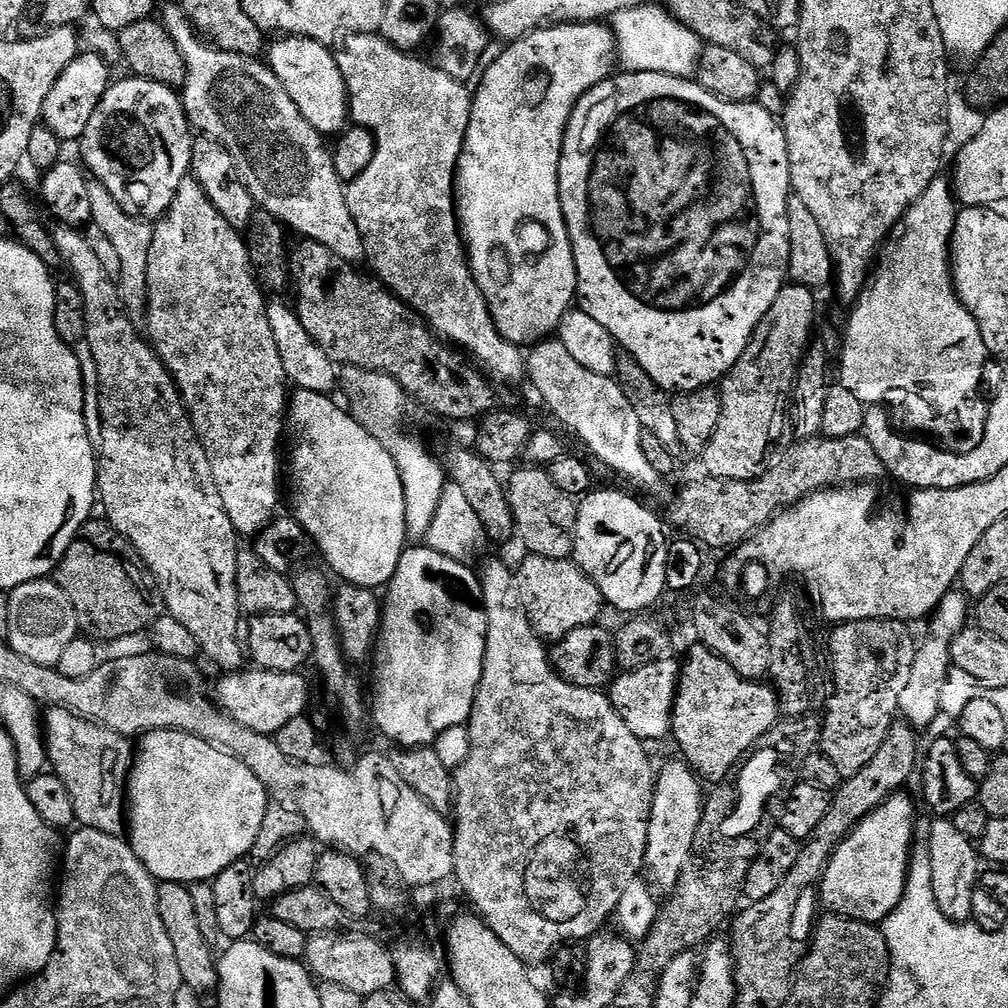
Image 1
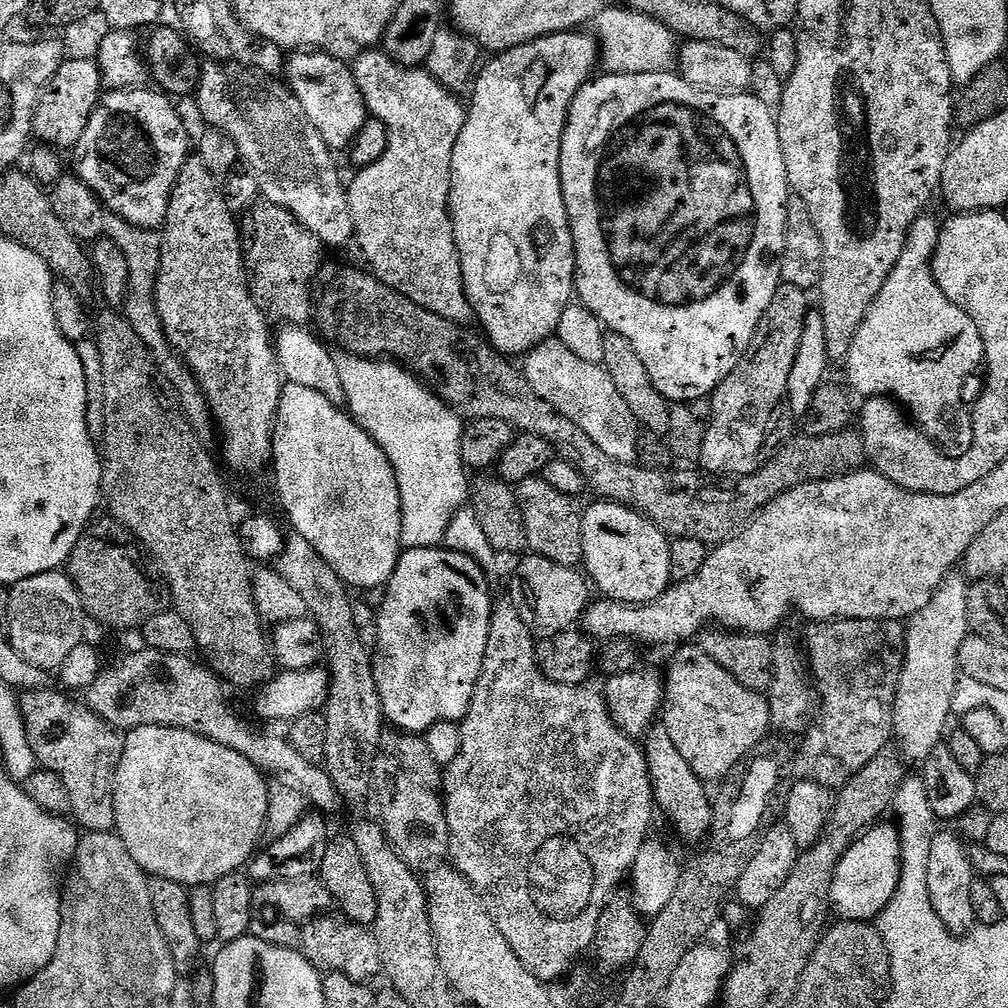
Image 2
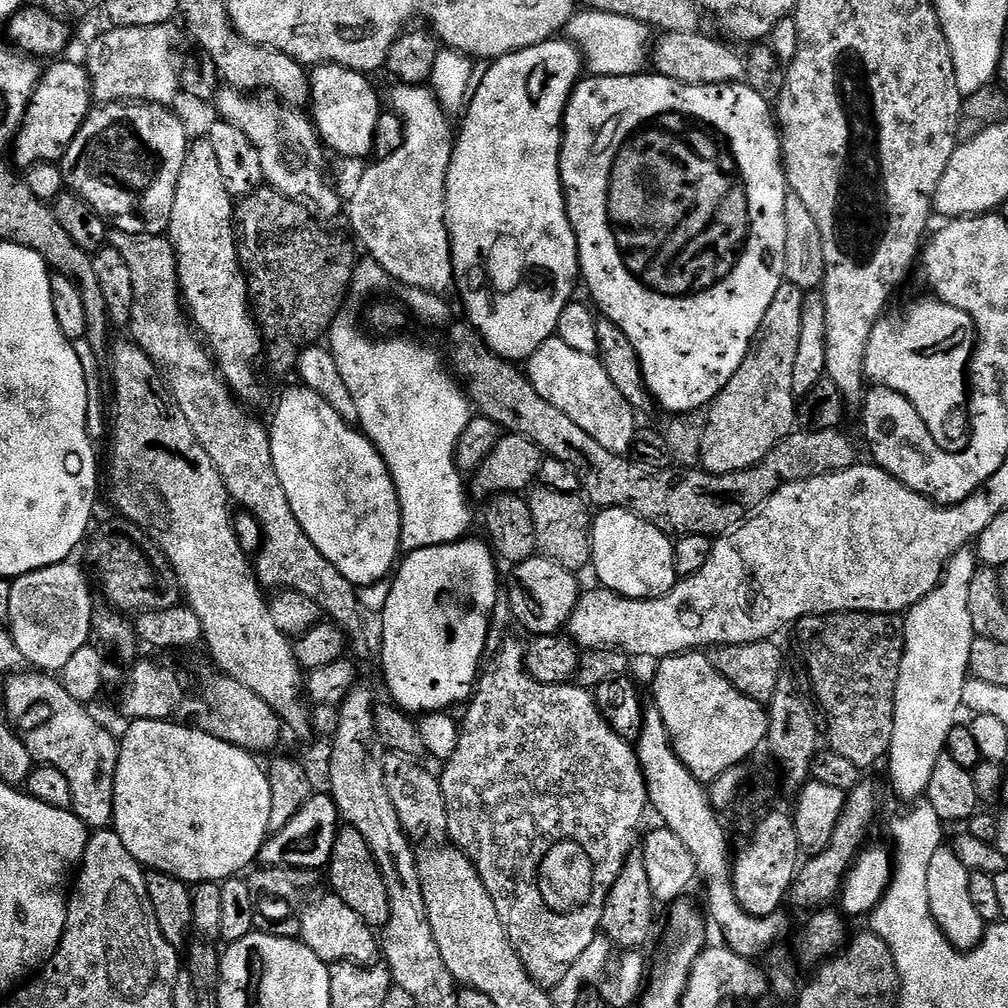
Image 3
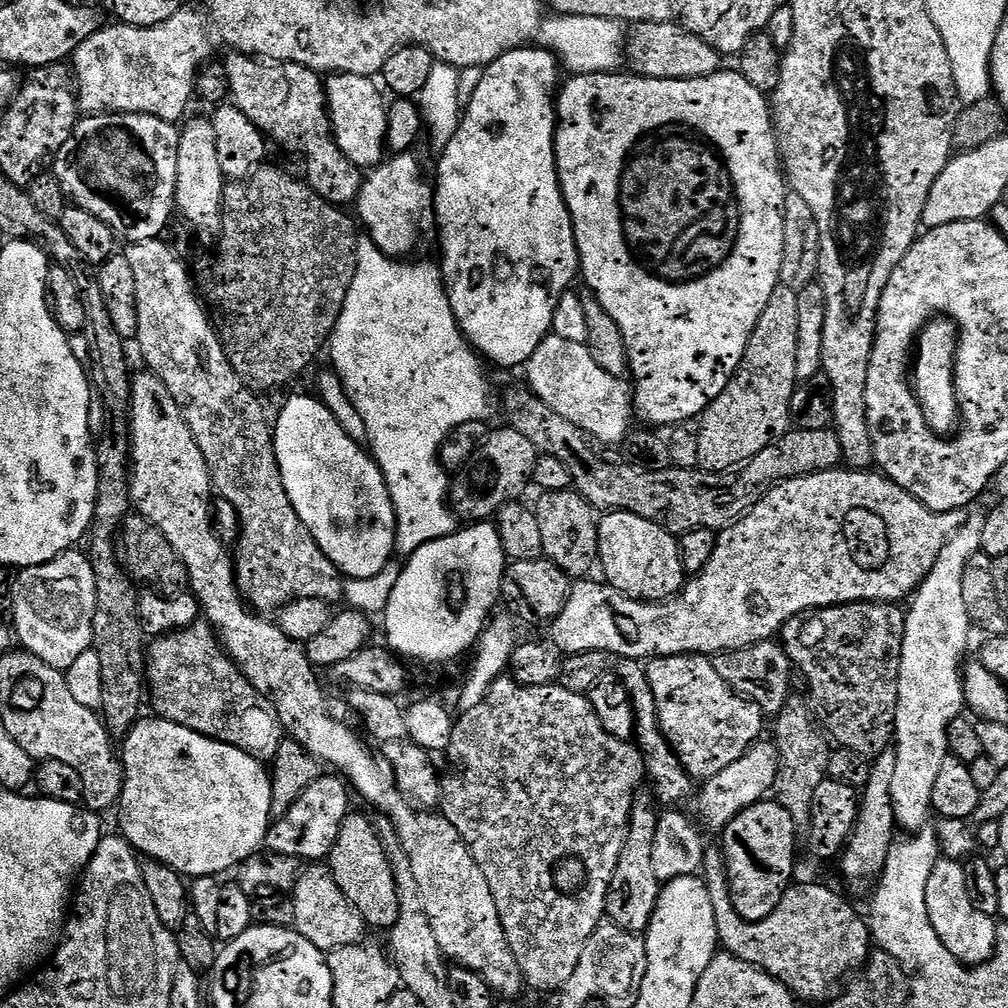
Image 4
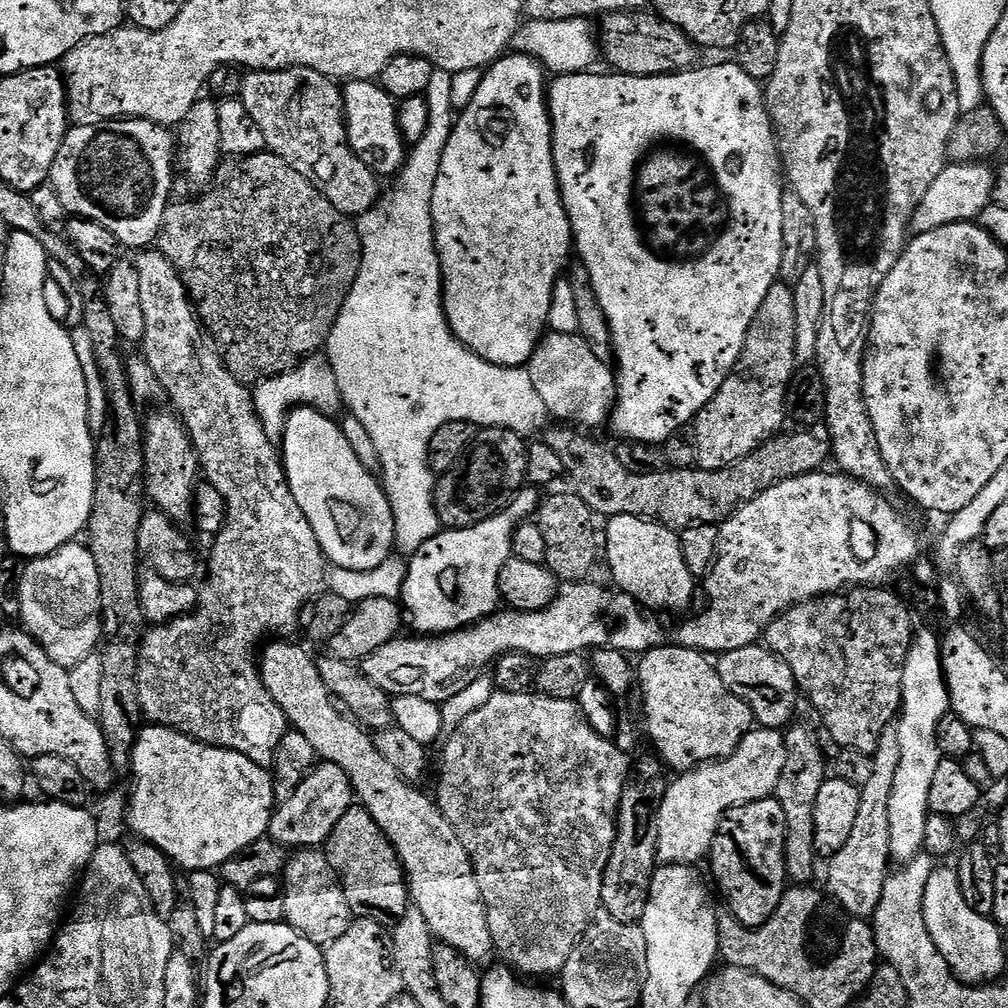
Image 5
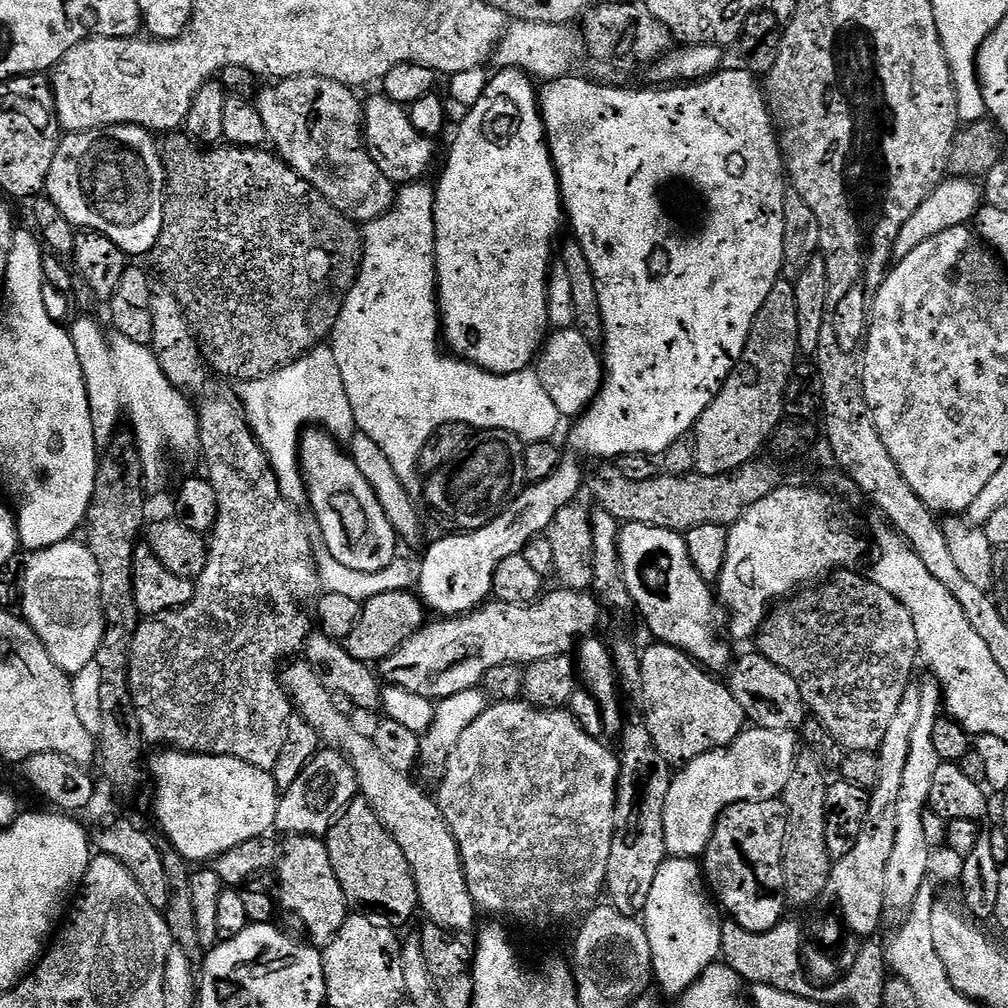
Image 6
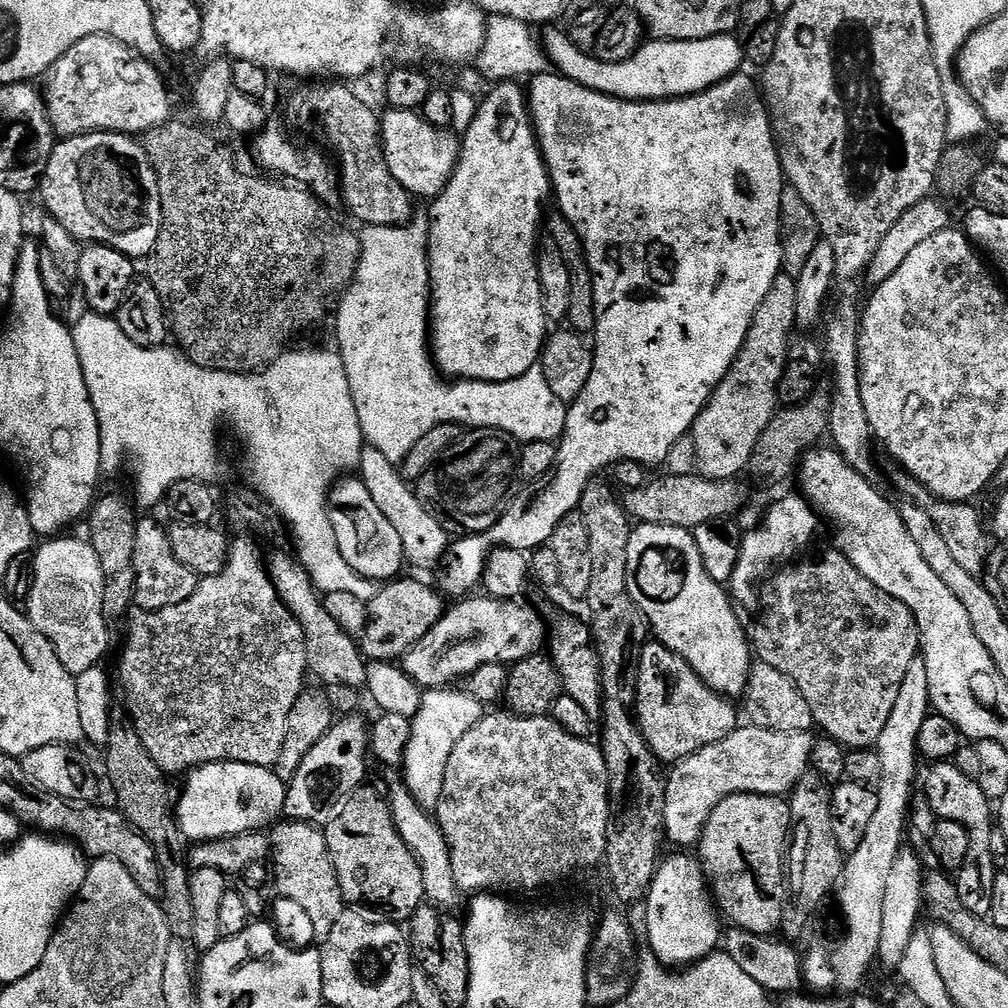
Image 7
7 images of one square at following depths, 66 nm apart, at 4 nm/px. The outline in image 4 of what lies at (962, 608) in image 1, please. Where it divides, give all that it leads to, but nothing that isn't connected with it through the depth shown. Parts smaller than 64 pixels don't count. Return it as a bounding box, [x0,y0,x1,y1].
[890,515,983,834]

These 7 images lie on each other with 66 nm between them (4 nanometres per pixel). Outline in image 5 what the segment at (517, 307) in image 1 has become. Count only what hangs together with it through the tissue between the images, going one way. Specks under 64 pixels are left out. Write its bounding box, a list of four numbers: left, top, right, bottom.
[432,54,574,368]

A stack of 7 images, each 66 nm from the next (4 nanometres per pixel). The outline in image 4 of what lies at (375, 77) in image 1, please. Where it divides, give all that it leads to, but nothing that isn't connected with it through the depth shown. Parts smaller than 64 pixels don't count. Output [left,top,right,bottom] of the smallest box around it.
[354,154,434,258]

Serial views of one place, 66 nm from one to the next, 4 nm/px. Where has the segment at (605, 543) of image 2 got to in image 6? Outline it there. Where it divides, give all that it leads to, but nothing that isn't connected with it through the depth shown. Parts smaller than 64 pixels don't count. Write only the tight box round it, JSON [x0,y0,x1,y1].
[620,524,729,674]

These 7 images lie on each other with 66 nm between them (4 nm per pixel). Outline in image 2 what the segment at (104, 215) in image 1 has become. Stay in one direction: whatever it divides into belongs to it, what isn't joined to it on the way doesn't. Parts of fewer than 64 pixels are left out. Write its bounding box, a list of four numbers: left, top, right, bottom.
[104,214,169,350]

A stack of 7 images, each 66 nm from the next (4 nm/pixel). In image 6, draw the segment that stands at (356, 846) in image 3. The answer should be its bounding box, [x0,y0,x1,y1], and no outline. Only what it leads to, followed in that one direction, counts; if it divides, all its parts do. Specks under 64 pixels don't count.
[326,798,420,921]

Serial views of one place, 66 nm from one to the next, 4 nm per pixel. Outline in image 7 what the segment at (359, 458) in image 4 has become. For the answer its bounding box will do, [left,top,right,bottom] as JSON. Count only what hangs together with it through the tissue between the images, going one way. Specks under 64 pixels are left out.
[328,478,406,582]

